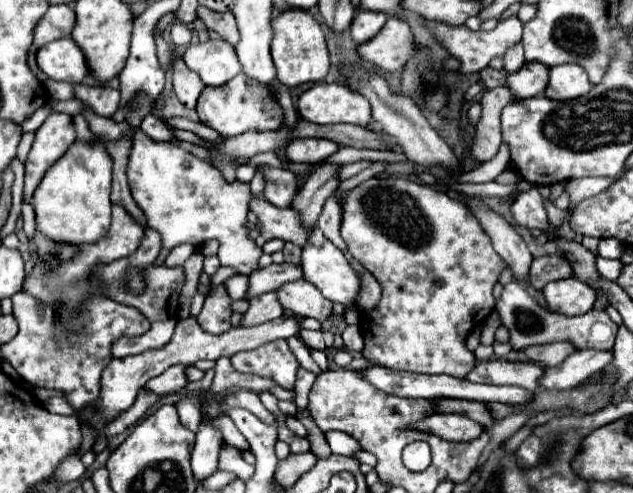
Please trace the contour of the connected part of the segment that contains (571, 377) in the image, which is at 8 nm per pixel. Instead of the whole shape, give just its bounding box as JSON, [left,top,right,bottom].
[539,350,613,390]

